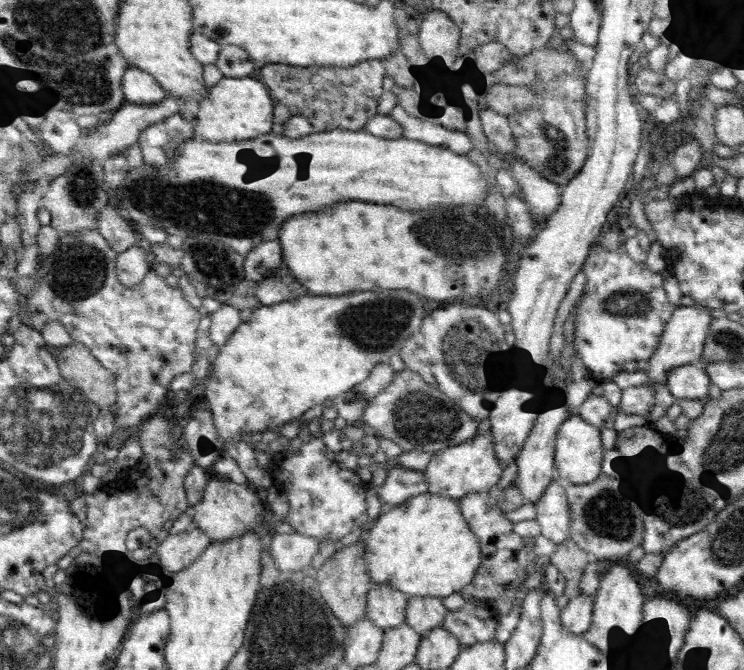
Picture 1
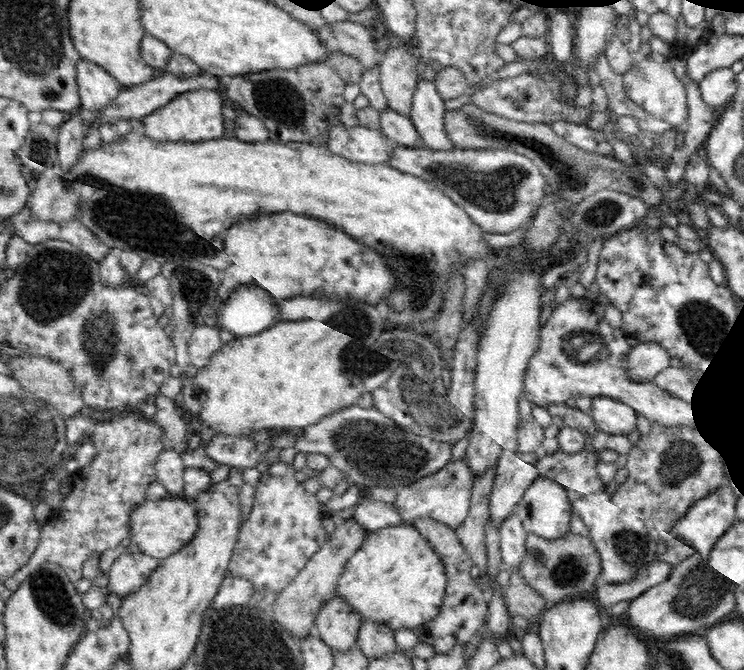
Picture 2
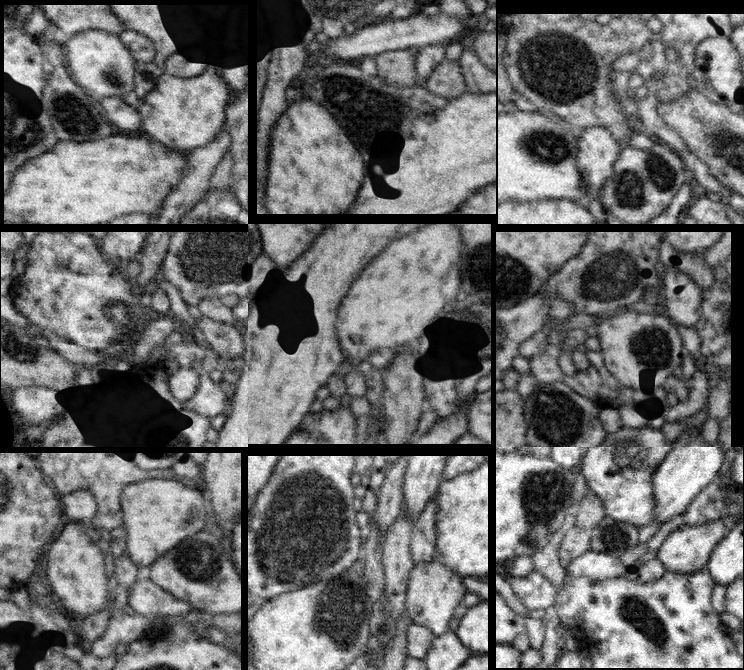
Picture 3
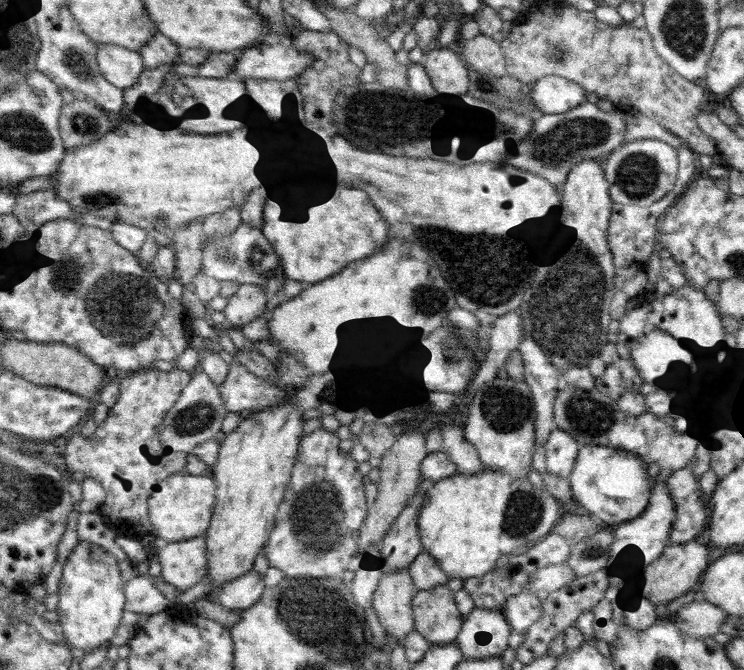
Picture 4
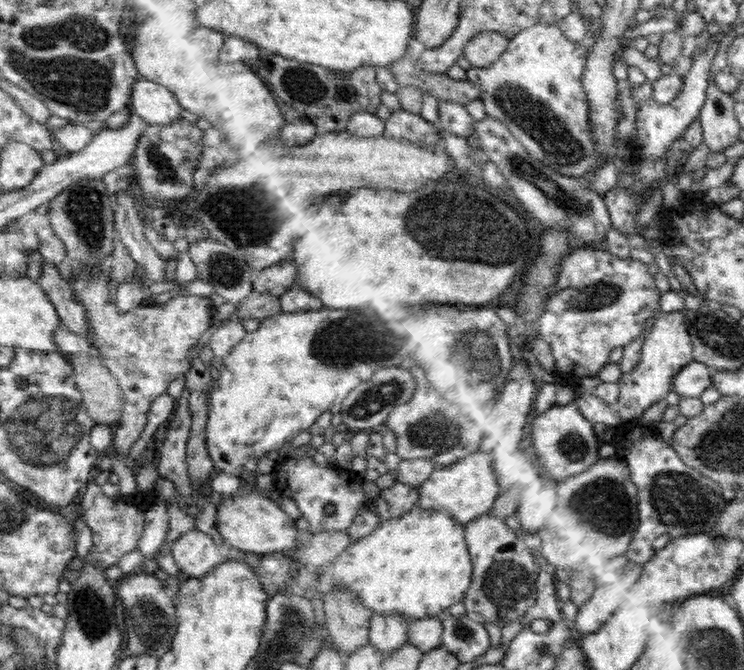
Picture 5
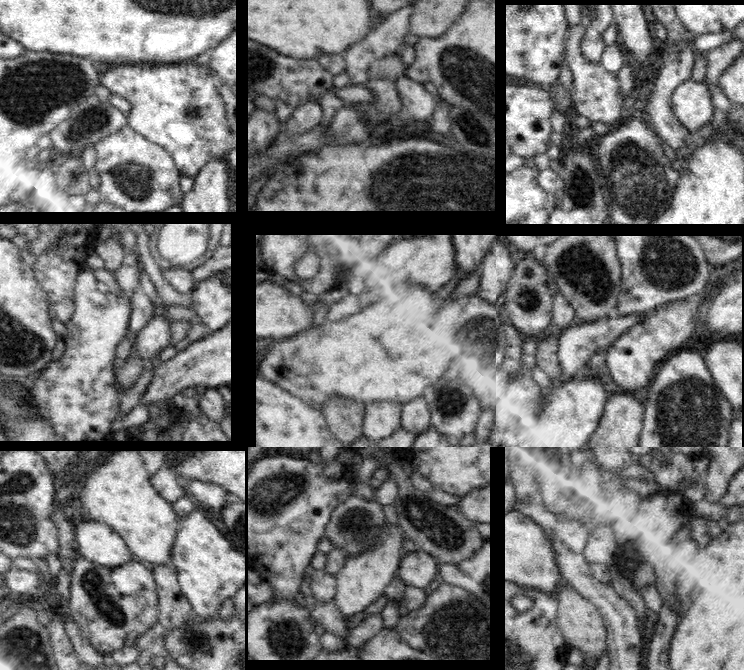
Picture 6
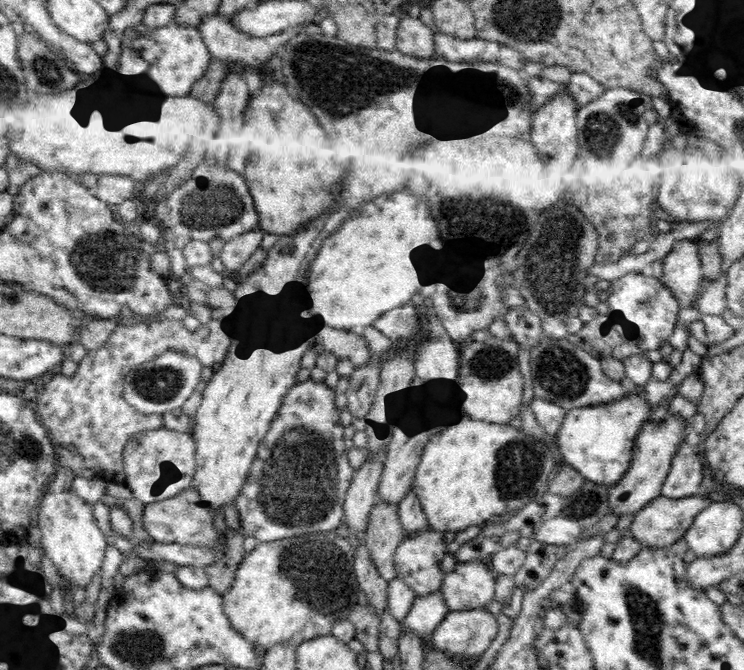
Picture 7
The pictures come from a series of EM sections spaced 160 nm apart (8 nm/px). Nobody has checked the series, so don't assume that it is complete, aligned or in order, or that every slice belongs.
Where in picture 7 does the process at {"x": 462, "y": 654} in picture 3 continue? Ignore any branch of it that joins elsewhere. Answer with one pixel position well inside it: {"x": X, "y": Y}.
{"x": 430, "y": 610}

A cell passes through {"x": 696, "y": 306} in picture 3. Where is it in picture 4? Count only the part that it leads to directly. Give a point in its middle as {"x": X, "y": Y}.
{"x": 686, "y": 315}

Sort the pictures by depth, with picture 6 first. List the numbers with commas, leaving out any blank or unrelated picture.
6, 5, 1, 2, 4, 7, 3

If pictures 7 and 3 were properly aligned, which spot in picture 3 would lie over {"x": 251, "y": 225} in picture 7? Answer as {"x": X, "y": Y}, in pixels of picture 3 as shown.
{"x": 260, "y": 266}

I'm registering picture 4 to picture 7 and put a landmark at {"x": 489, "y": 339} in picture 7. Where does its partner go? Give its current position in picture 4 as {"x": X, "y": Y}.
{"x": 504, "y": 380}

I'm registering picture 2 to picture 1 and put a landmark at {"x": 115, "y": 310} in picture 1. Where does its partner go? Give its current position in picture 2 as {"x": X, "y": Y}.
{"x": 89, "y": 326}

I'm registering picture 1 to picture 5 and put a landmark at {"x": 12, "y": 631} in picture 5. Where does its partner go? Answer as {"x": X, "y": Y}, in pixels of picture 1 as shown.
{"x": 6, "y": 624}

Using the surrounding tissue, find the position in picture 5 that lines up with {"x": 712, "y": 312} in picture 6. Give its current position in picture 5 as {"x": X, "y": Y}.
{"x": 735, "y": 556}

